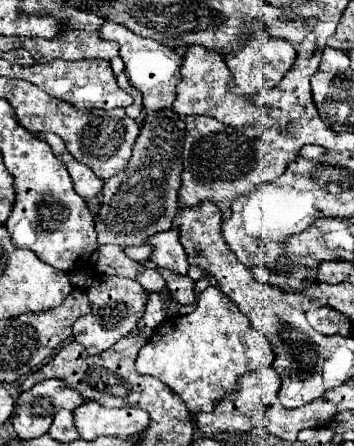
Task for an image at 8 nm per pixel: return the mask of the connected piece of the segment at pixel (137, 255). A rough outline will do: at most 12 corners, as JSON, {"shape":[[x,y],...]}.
{"shape":[[151,246],[123,248],[131,260],[145,262],[149,260]]}

